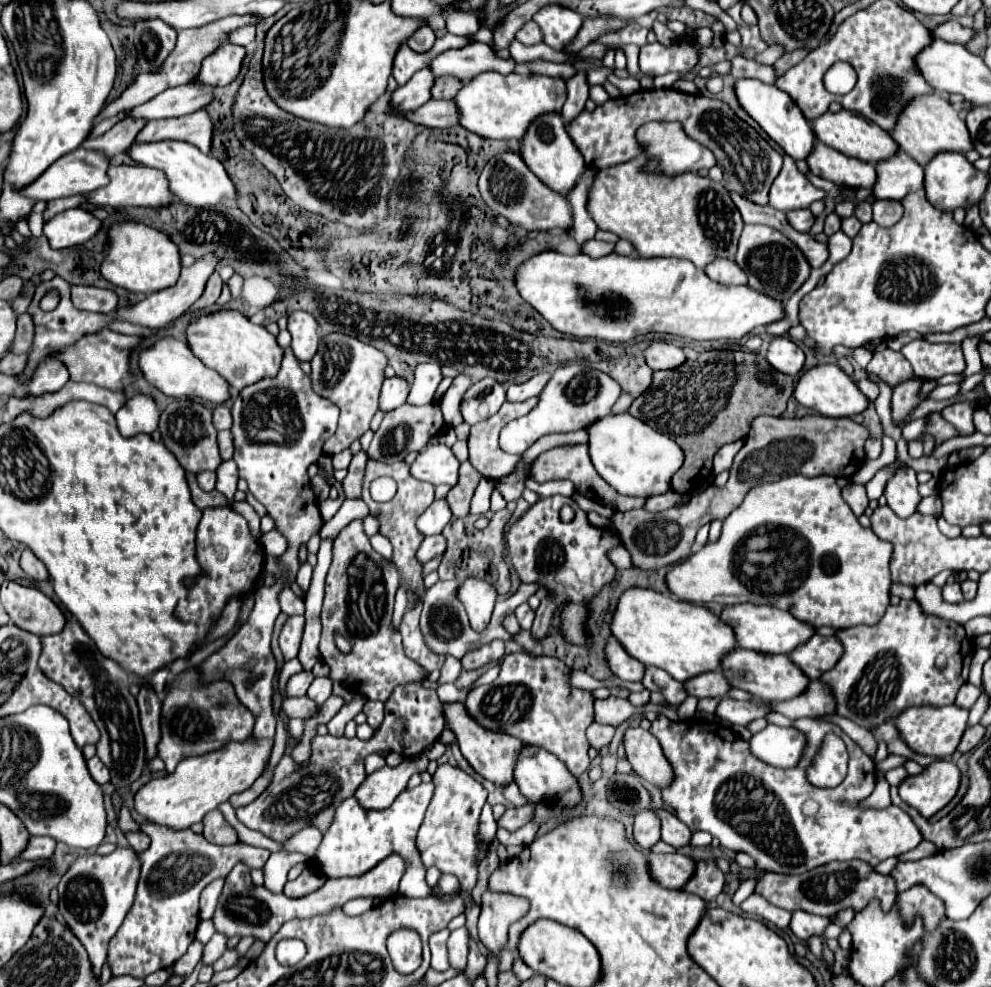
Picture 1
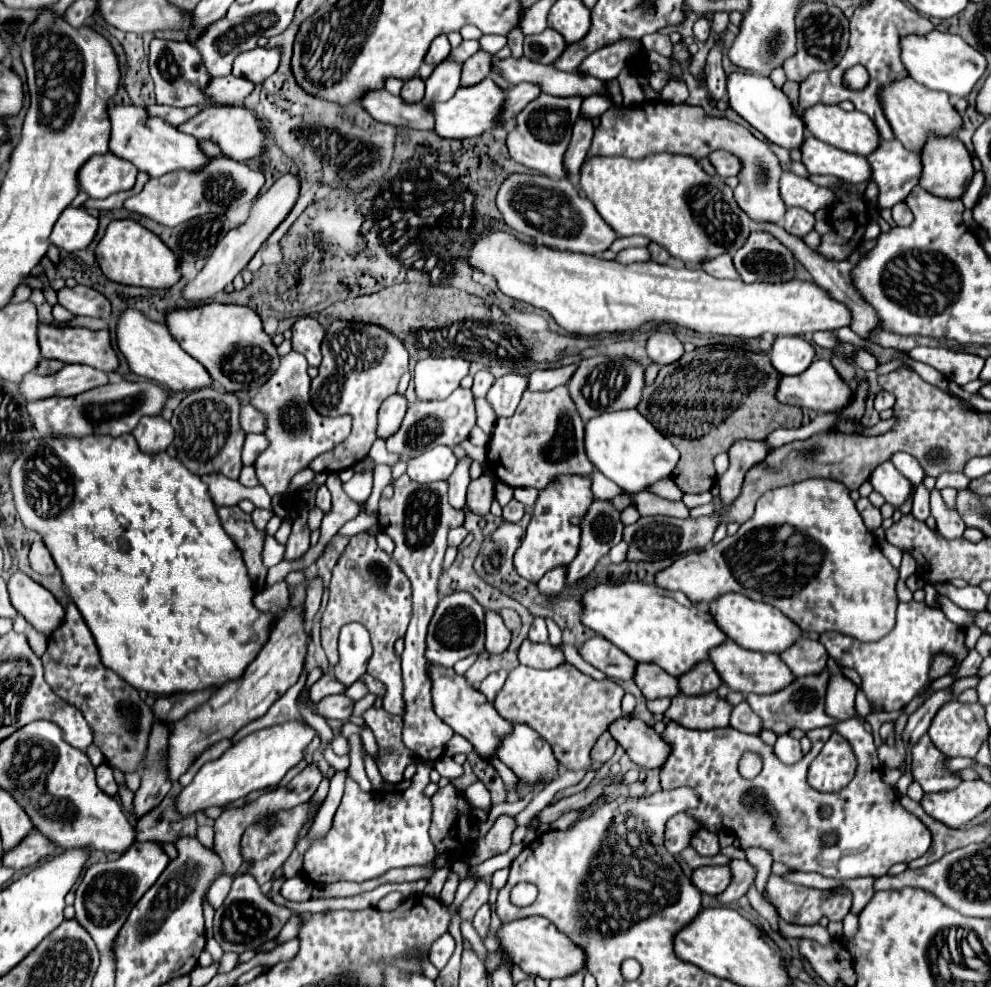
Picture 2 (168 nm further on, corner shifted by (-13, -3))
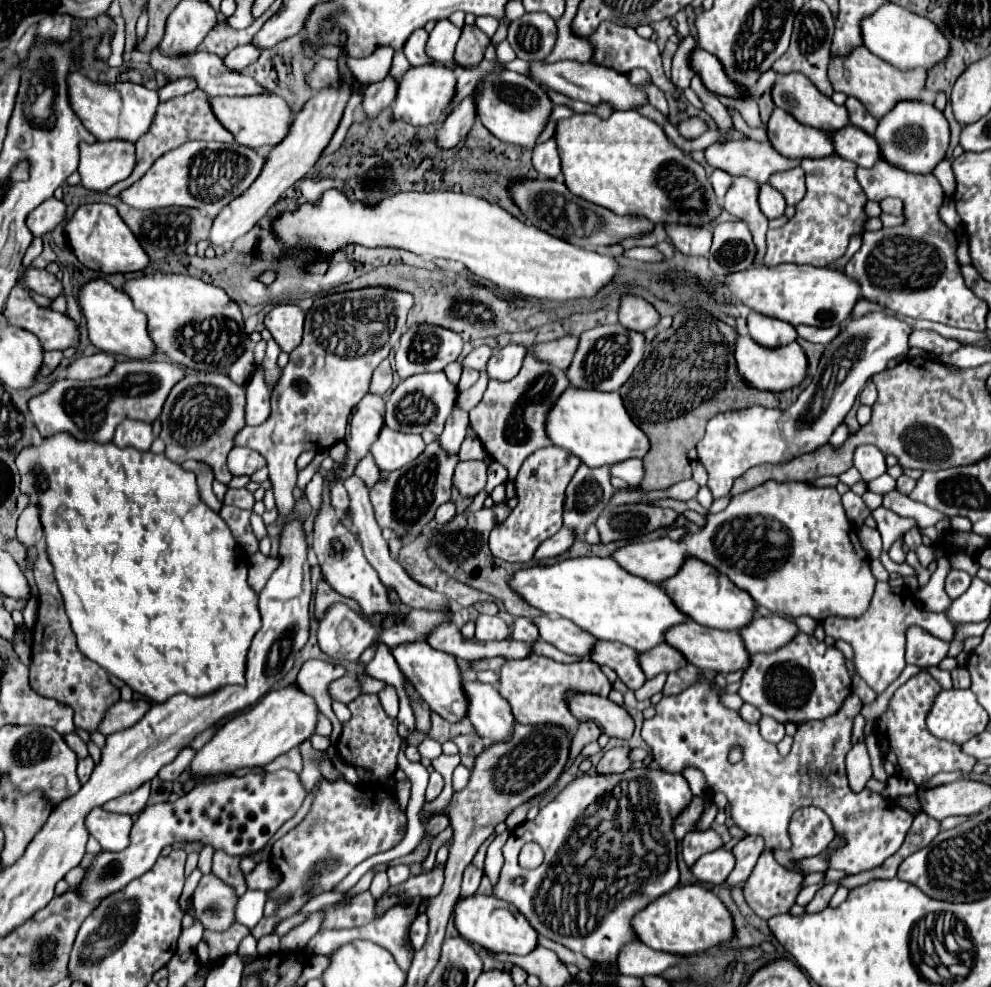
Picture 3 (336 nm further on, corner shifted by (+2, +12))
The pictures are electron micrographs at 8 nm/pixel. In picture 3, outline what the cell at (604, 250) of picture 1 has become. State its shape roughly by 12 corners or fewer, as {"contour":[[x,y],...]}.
{"contour":[[632,247],[624,257],[646,263],[664,255],[656,247]]}

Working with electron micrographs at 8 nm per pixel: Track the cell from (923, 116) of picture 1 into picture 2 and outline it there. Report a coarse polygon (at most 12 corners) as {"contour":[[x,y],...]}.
{"contour":[[909,76],[879,102],[895,138],[919,152],[929,130],[955,134],[961,116],[947,92]]}

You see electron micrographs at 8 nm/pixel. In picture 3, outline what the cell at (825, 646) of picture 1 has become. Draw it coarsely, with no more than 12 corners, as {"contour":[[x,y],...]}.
{"contour":[[780,615],[758,617],[740,631],[750,653],[774,653],[798,633]]}

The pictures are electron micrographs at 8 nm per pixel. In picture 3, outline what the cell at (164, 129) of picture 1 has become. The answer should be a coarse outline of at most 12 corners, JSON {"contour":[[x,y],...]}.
{"contour":[[278,95],[210,97],[212,113],[250,149],[288,133]]}

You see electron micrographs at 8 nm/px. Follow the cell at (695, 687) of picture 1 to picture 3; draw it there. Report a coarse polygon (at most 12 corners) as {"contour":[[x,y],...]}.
{"contour":[[668,643],[640,655],[646,679],[678,671],[688,661]]}

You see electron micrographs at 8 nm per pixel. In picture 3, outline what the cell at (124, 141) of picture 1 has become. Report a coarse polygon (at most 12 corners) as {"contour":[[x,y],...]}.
{"contour":[[180,79],[158,87],[160,101],[184,95],[196,89],[194,79]]}

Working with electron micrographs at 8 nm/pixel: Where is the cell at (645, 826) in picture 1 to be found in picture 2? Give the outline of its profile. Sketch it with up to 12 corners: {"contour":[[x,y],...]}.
{"contour":[[685,814],[667,822],[667,850],[677,856],[703,828]]}

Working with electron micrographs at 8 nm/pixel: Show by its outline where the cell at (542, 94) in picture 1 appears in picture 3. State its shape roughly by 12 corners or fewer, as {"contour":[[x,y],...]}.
{"contour":[[444,65],[398,79],[392,111],[414,127],[442,123],[456,95]]}

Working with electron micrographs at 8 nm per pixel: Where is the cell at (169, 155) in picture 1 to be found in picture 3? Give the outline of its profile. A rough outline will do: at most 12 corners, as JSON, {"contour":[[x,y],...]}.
{"contour":[[74,71],[70,103],[98,141],[136,143],[158,95]]}

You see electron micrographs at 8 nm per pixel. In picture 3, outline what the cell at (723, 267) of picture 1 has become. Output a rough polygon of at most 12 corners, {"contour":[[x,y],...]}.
{"contour":[[666,225],[672,245],[694,257],[706,257],[710,227]]}

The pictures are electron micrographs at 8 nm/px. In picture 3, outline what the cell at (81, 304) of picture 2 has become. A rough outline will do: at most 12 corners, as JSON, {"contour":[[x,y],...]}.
{"contour":[[26,269],[22,283],[44,297],[64,295],[62,281],[46,269]]}

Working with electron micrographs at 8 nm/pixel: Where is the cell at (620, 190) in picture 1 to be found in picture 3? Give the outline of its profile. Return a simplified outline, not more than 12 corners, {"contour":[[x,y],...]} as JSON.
{"contour":[[636,111],[558,121],[572,193],[714,225],[704,167]]}

